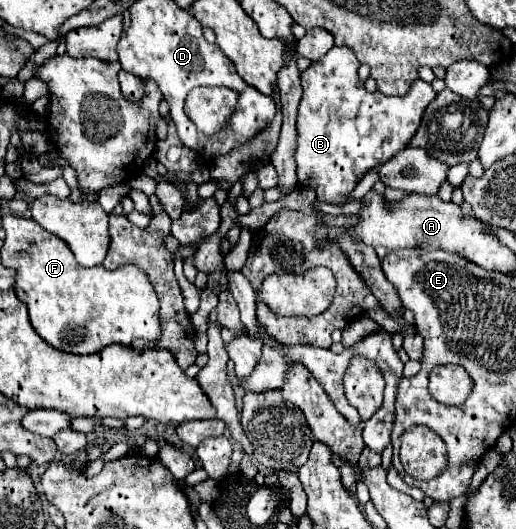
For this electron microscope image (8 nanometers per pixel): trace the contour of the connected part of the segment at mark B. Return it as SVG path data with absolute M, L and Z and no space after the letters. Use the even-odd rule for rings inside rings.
M333 47L327 55L313 61L313 65L303 71L303 105L297 117L297 177L301 187L309 187L317 193L319 201L327 201L333 205L345 203L345 195L355 189L355 185L361 181L361 177L379 167L381 163L389 161L399 153L399 149L405 149L407 143L413 139L423 111L427 105L437 97L431 83L425 83L421 79L413 81L407 95L403 97L389 97L379 91L369 93L363 87L363 81L357 77L359 61L353 51L347 47Z

